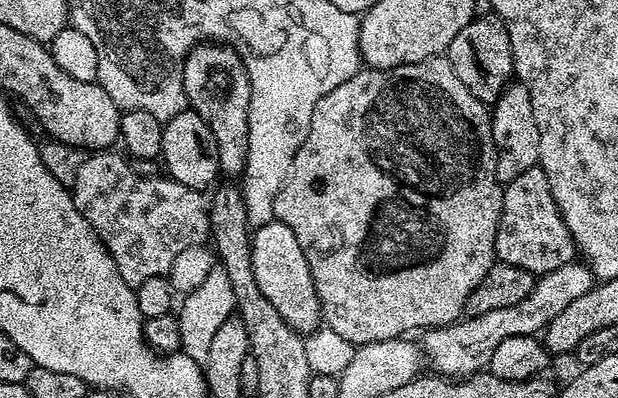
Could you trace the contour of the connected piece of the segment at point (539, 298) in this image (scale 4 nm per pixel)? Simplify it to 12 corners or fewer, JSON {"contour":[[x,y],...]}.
{"contour":[[573,259],[514,307],[423,334],[437,374],[487,370],[502,339],[539,334],[594,284]]}

